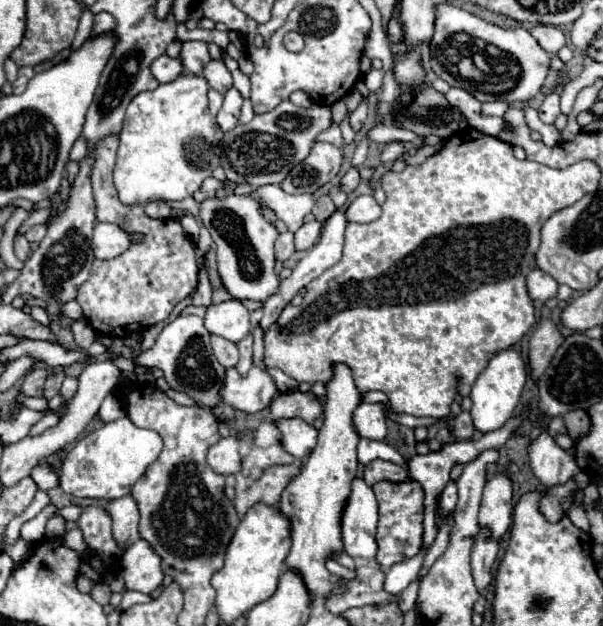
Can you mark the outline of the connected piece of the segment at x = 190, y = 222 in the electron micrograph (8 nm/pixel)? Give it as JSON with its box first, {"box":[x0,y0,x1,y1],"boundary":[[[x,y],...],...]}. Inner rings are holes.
{"box":[179,213,199,241],"boundary":[[[187,213],[187,215],[183,215],[183,217],[179,219],[179,223],[181,223],[183,231],[185,231],[193,241],[197,241],[197,237],[199,237],[199,223],[197,223],[197,219]]]}

